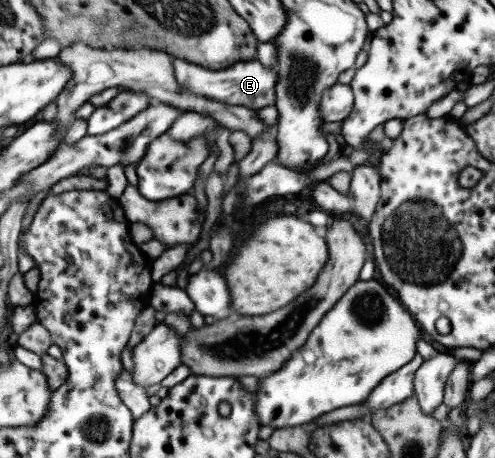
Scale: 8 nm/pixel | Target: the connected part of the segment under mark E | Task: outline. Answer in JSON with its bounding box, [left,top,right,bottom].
[174,58,277,109]

